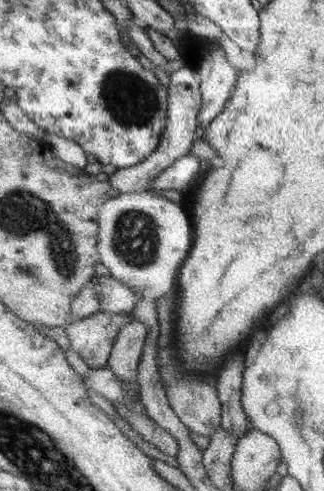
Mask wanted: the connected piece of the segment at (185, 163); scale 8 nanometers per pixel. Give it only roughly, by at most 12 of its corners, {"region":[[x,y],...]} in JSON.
{"region":[[181,156],[152,181],[151,190],[180,191],[200,170],[200,158]]}

